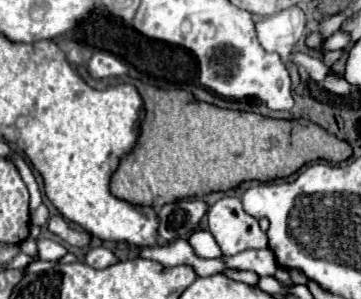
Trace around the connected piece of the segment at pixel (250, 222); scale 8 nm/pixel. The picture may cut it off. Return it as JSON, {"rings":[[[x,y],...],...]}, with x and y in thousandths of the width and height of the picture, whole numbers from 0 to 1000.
{"rings":[[[620,659],[582,692],[576,766],[620,853],[681,833],[737,833],[737,779],[704,726],[681,726],[659,659]]]}

